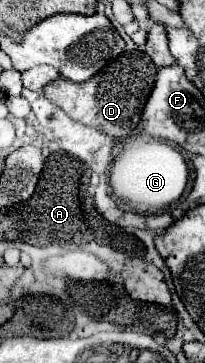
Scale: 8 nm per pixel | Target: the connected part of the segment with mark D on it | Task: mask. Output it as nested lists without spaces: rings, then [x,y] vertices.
[[[136,50],[122,54],[112,64],[108,64],[104,70],[100,70],[96,76],[82,84],[74,84],[64,78],[54,80],[44,86],[44,96],[56,106],[60,106],[74,120],[98,128],[100,132],[112,138],[124,138],[128,136],[132,126],[140,122],[142,106],[152,90],[154,78],[156,78],[154,62],[146,54]]]

